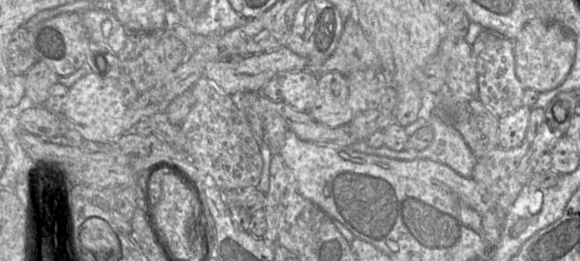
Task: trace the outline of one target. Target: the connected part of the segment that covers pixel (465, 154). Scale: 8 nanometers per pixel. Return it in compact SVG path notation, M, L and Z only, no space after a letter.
M431 115L429 125L433 129L433 140L427 148L421 151L407 149L394 151L384 145L374 148L367 145L365 141L357 141L348 148L360 153L389 157L395 160L429 159L448 166L462 177L472 177L477 158L466 145L461 134L434 115Z

